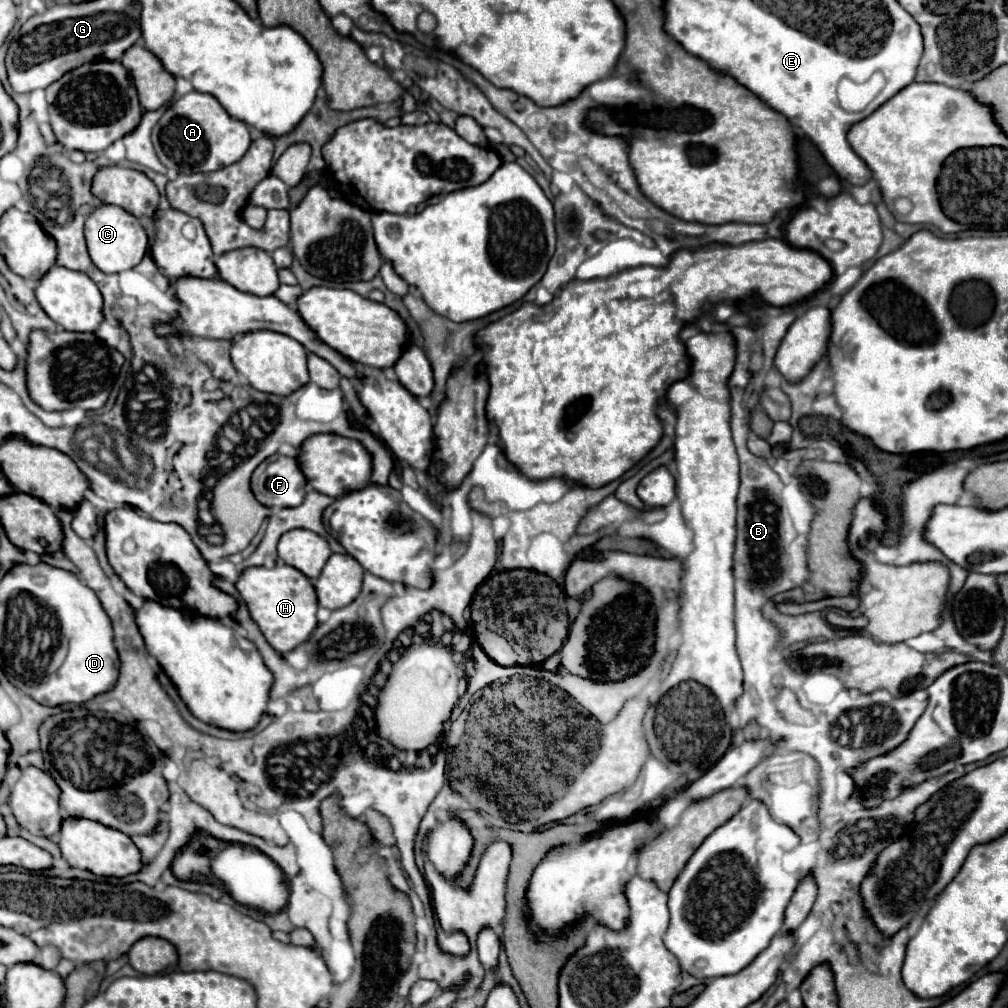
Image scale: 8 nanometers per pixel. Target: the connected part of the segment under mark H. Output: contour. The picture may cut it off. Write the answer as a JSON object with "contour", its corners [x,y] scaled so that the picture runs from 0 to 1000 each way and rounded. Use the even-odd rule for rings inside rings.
{"contour":[[[275,560],[273,563],[263,563],[263,562],[245,563],[235,577],[235,585],[245,597],[247,607],[251,615],[257,619],[265,637],[279,649],[285,649],[297,639],[301,639],[316,619],[314,615],[316,599],[314,599],[313,581],[299,565],[291,562]]]}

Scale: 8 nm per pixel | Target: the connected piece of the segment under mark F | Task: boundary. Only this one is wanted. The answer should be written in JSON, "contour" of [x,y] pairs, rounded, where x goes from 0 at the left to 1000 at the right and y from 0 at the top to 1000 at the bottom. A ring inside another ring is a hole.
{"contour":[[[279,450],[259,458],[249,472],[253,494],[267,504],[297,502],[303,494],[303,480],[297,456]]]}

